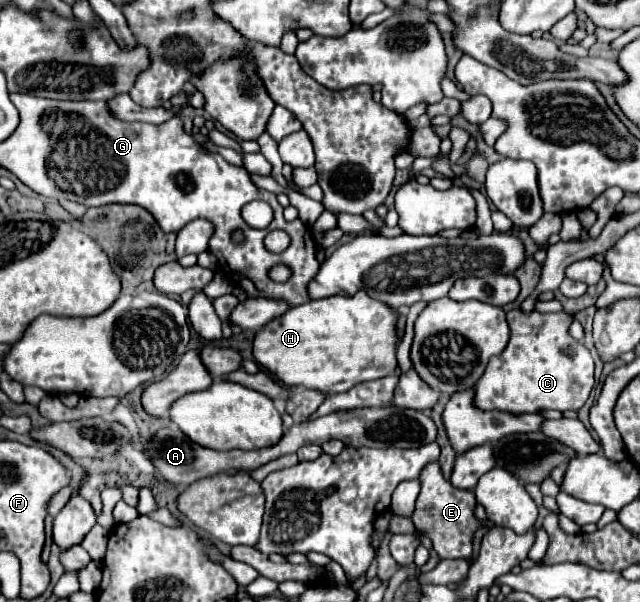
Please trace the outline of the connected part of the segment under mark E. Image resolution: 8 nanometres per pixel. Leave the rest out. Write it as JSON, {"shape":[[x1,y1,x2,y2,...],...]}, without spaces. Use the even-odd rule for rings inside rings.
{"shape":[[432,461,422,469,420,485,422,489,416,501,416,511,412,515,414,525,430,533,432,547,440,559,470,559,472,535,480,527,480,521,474,517,474,507,476,507,474,493,452,487,452,483,444,479,438,461]]}

